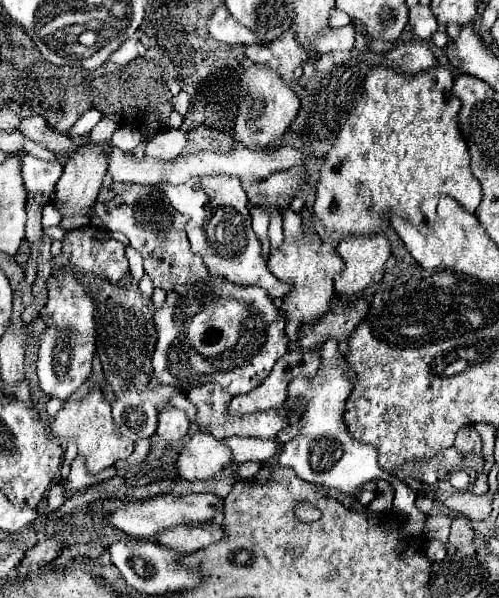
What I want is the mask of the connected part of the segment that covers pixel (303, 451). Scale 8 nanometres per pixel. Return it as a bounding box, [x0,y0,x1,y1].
[277,361,389,495]

